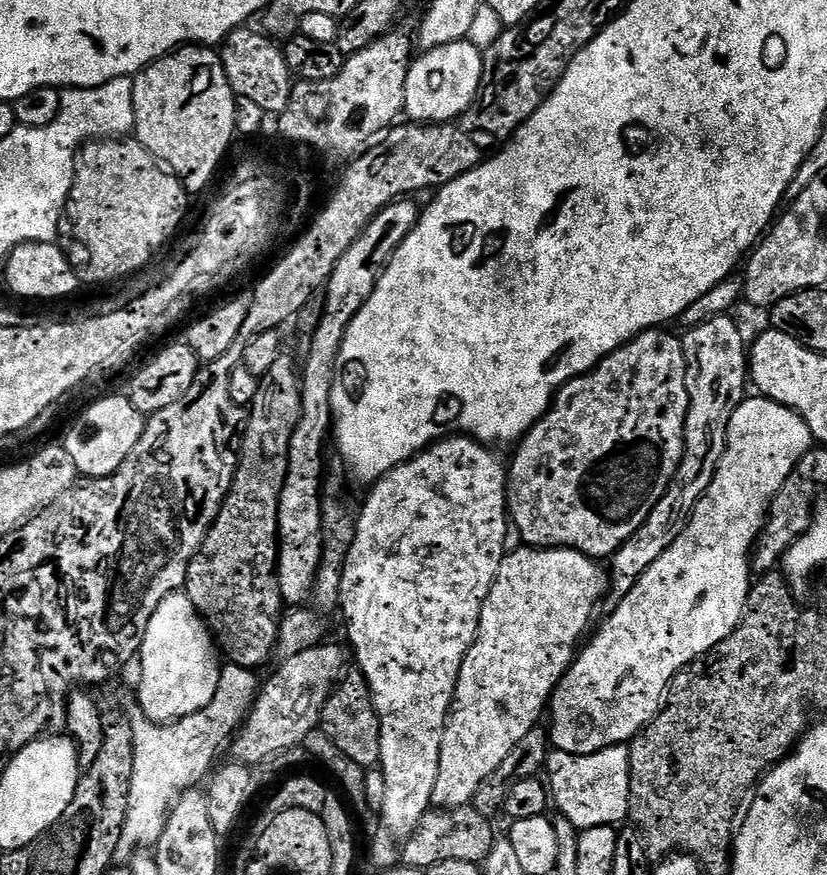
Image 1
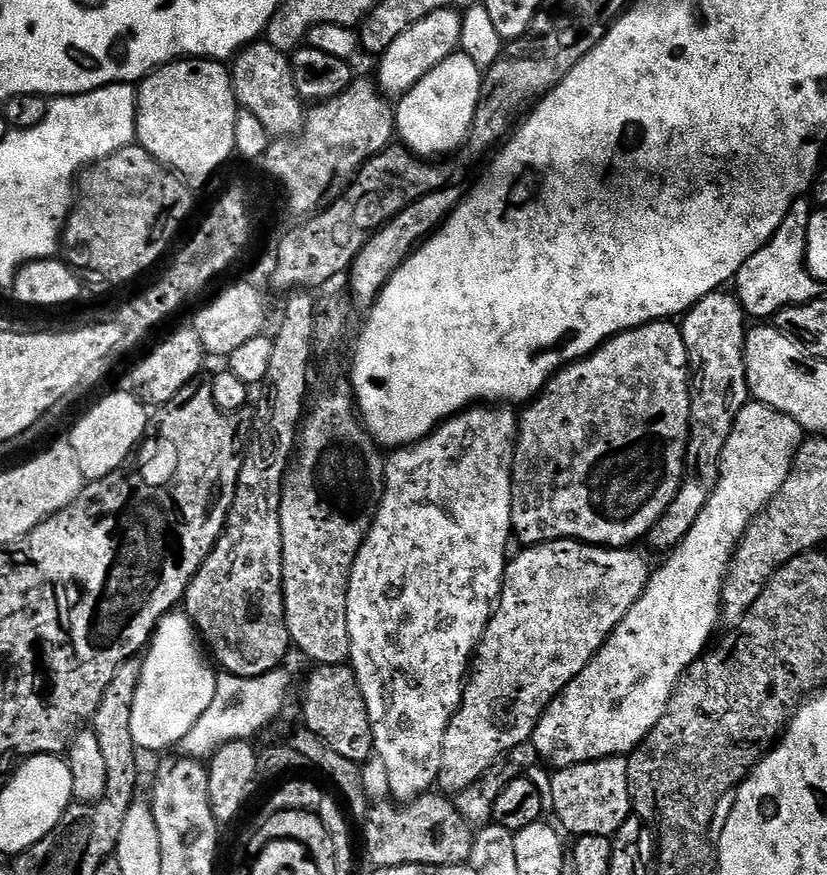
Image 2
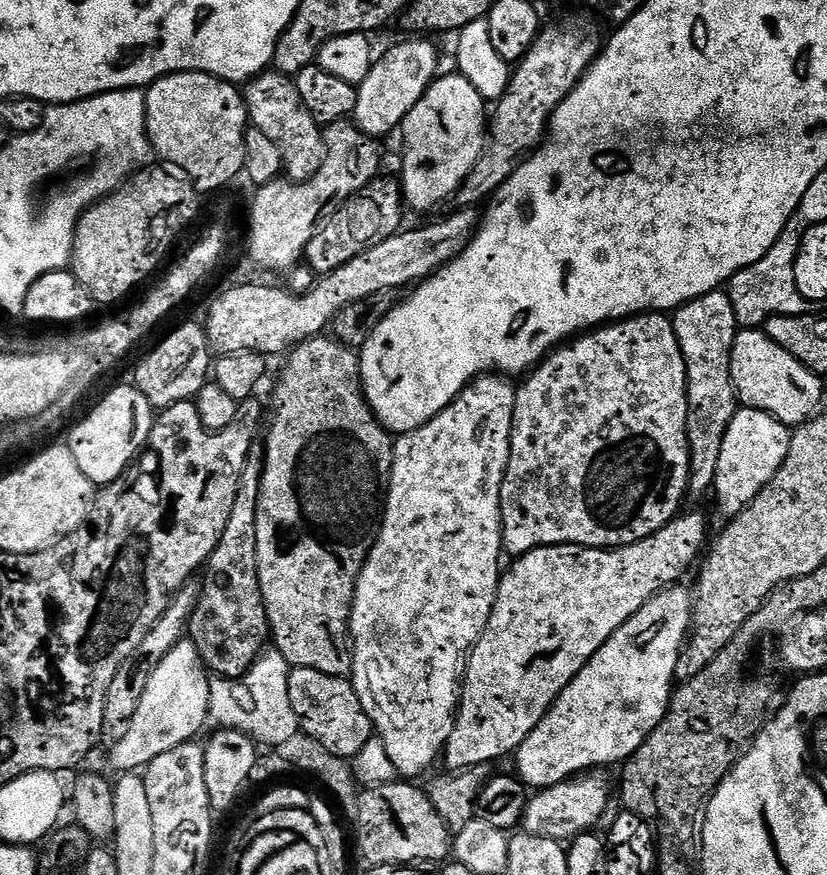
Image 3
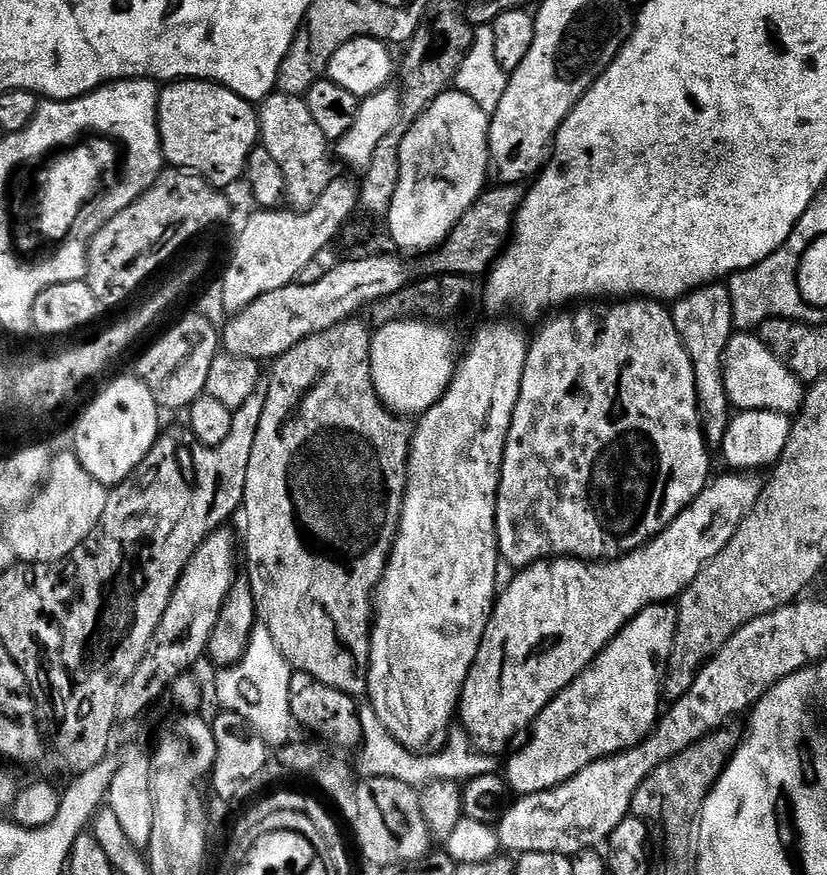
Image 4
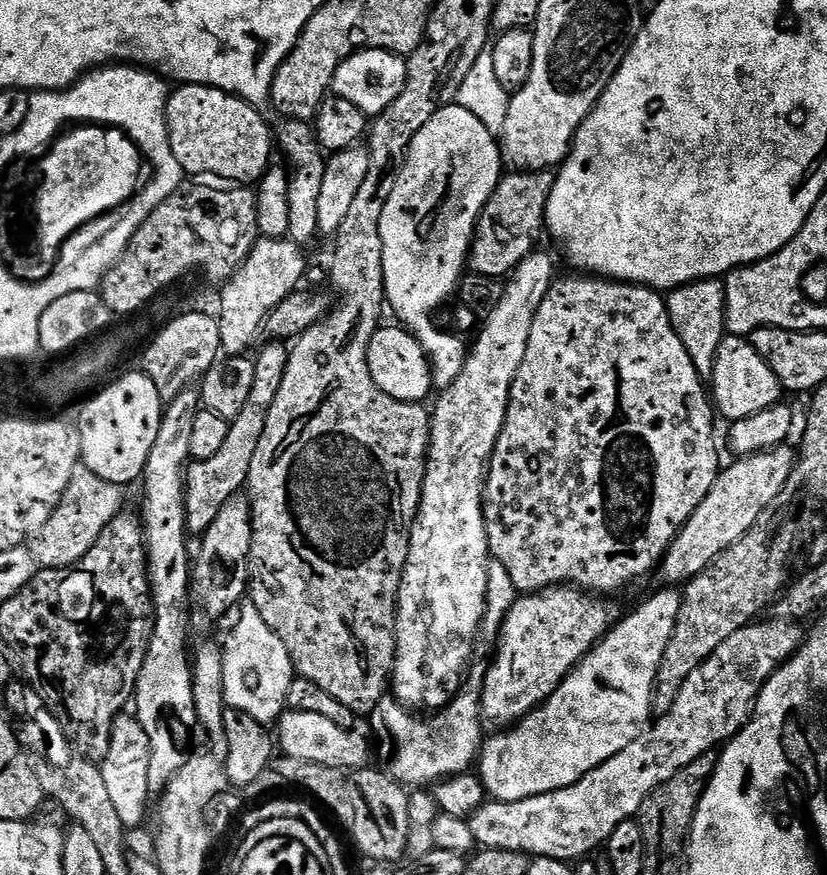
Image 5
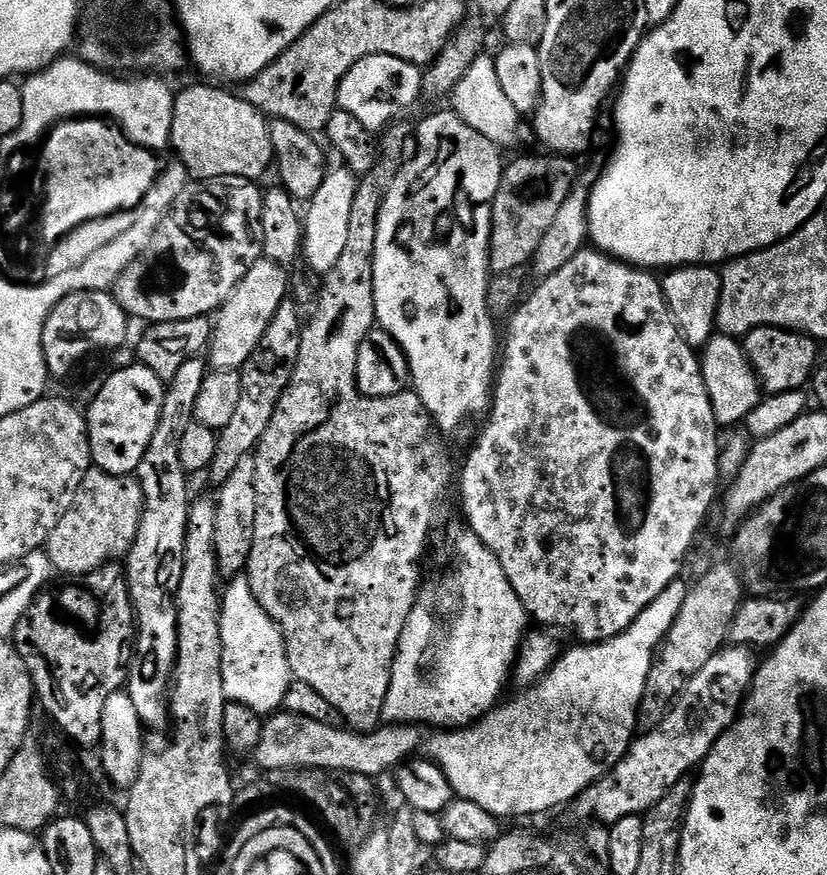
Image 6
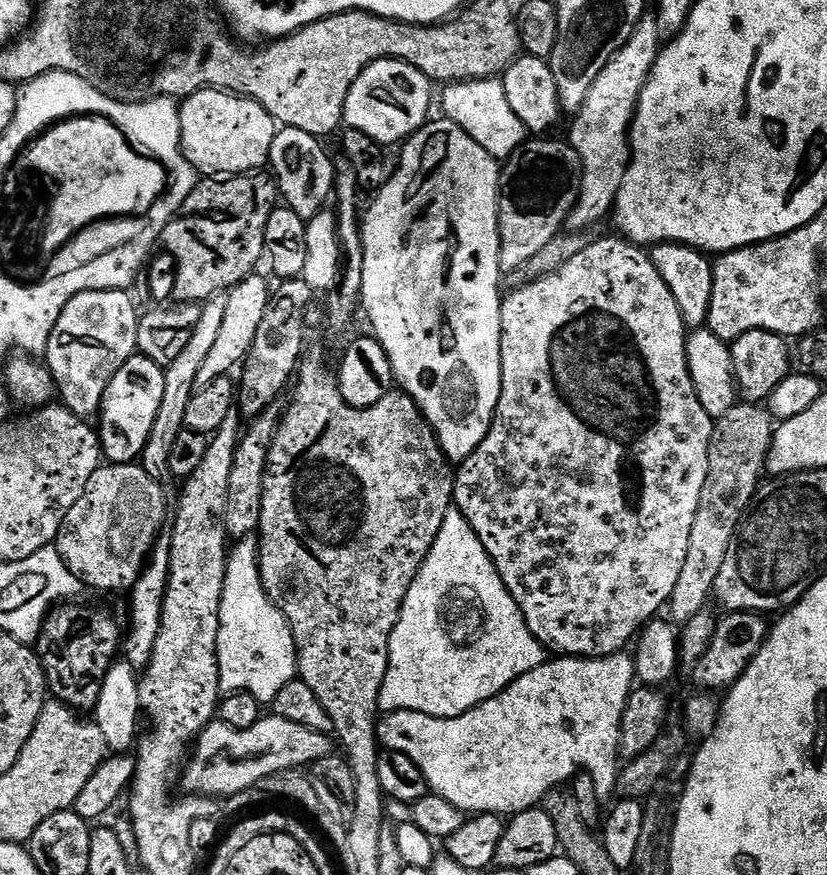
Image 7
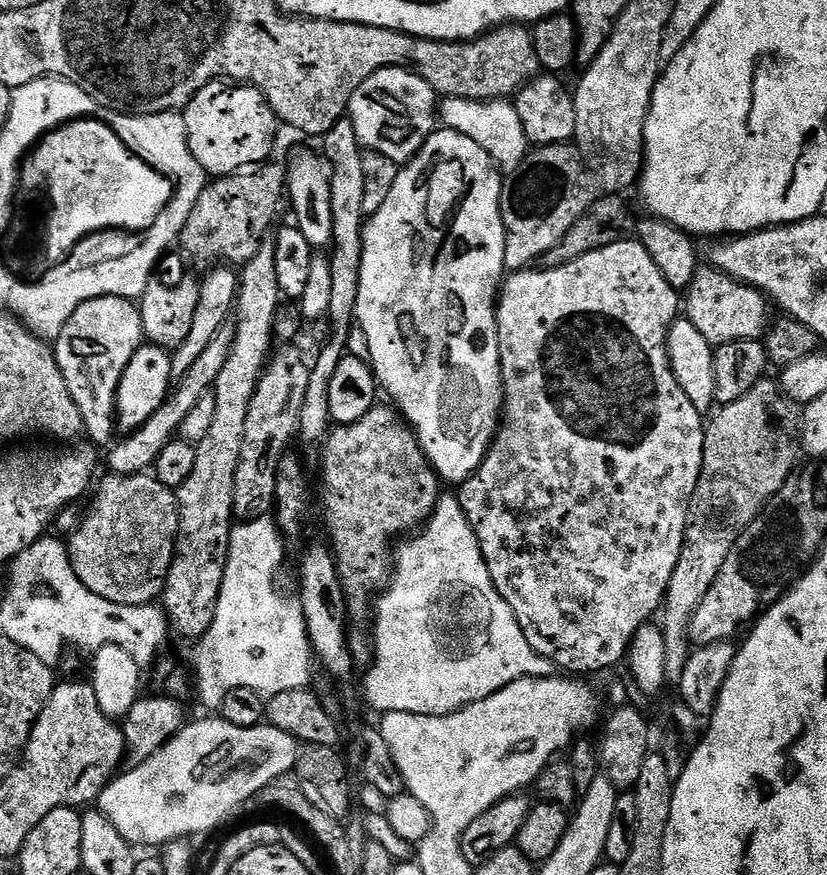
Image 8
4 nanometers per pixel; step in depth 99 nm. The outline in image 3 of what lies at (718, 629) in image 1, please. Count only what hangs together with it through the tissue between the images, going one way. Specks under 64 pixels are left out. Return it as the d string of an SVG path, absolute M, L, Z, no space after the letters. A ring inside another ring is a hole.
M745 407L736 411L722 442L714 485L716 504L724 518L737 516L747 504L754 502L754 498L768 485L770 478L778 474L782 462L786 462L791 441L789 425L775 420L770 414ZM673 586L659 592L654 598L650 598L642 606L642 610L638 610L638 614L630 617L617 632L615 632L609 640L596 651L594 658L590 658L590 662L586 662L586 666L582 671L573 678L568 685L560 692L560 697L554 701L551 708L542 719L538 722L536 729L530 733L524 741L520 743L520 747L514 753L516 759L515 771L518 773L519 779L528 785L529 789L539 790L541 788L552 788L556 784L563 784L566 780L579 777L587 768L600 768L603 764L616 764L631 758L646 742L646 738L658 727L664 720L664 715L668 713L668 702L672 699L674 691L674 681L676 680L676 667L678 666L678 658L680 652L684 649L688 639L689 631L692 627L692 602L694 596L691 591L688 592L684 586Z

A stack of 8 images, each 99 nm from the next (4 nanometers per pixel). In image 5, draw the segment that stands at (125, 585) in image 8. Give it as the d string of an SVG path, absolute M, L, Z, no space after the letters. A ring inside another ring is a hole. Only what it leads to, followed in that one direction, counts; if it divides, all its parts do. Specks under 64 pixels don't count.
M81 467L72 475L70 486L58 502L54 514L34 537L34 555L44 568L69 568L76 564L98 542L106 526L125 507L121 485L98 478L89 468Z

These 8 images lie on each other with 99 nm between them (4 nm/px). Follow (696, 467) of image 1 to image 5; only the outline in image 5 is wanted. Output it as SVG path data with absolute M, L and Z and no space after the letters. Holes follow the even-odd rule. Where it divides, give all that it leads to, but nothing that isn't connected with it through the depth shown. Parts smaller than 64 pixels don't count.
M723 279L696 280L693 284L683 284L680 288L671 289L667 293L666 303L670 322L678 338L682 338L682 346L686 346L686 354L690 354L690 362L694 362L694 370L698 370L701 378L711 377L718 346L726 335L724 327L726 294Z

